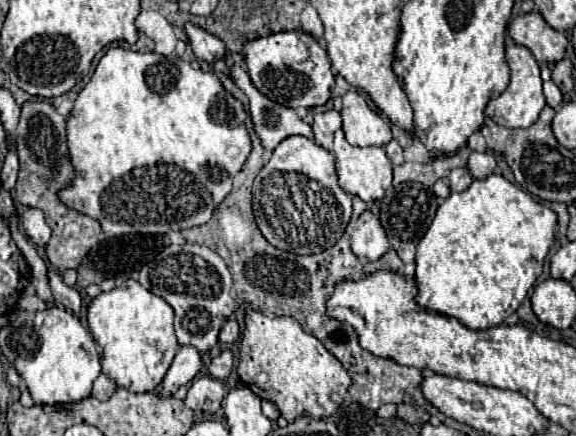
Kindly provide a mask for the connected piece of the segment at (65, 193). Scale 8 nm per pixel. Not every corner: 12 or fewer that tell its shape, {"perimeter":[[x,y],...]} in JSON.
{"perimeter":[[108,48],[64,206],[106,236],[206,224],[252,144],[214,72]]}

